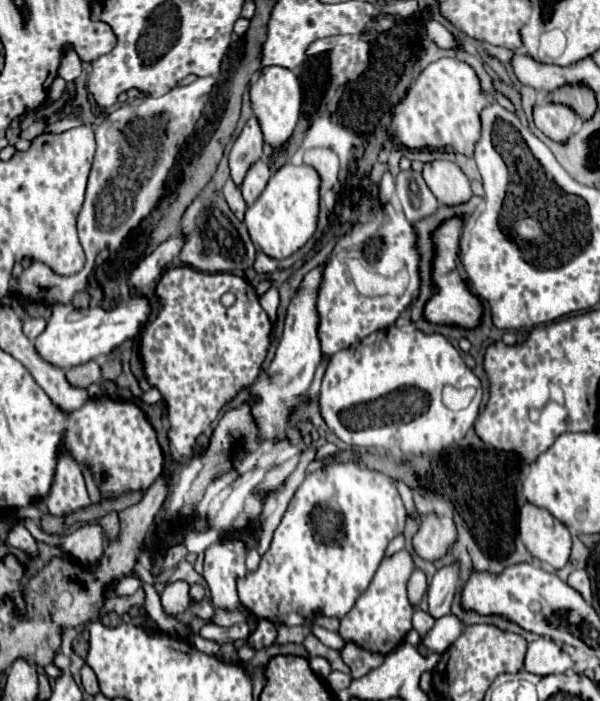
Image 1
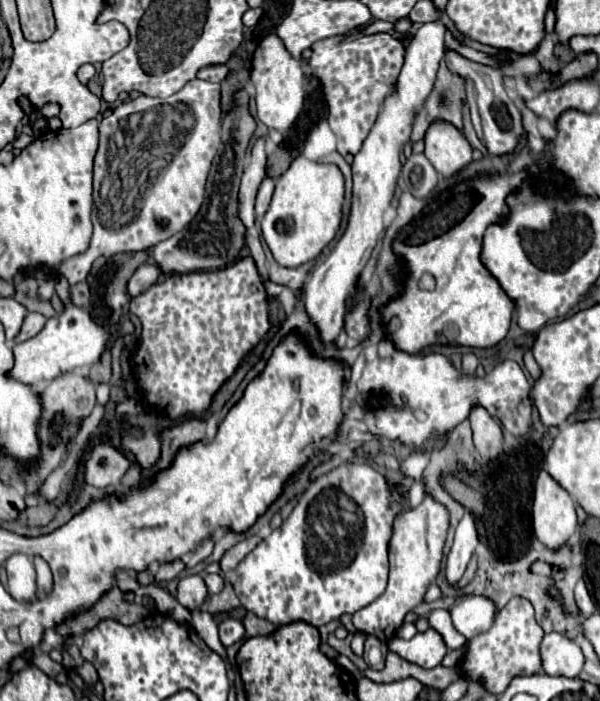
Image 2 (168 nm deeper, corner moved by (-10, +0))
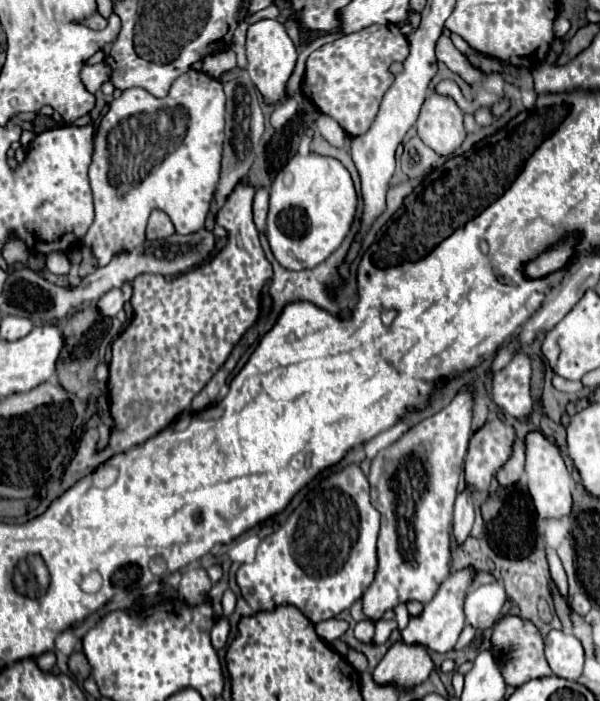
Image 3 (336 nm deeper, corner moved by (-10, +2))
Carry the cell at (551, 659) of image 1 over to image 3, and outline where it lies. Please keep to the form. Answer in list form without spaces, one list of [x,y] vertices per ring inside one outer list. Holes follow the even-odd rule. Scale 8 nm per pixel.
[[[550,630],[544,638],[546,660],[552,672],[566,680],[578,680],[584,666],[584,650],[576,636],[564,634],[562,630]]]

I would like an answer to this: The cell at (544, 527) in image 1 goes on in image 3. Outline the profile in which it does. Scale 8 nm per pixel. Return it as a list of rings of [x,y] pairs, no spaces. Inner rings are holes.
[[[542,432],[526,434],[526,476],[534,506],[542,518],[562,518],[572,508],[572,478],[556,442]]]

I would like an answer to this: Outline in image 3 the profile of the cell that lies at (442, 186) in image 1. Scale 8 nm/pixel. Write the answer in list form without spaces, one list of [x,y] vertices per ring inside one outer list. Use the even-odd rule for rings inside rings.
[[[428,94],[416,128],[418,136],[440,156],[452,156],[466,138],[462,110],[450,96]]]

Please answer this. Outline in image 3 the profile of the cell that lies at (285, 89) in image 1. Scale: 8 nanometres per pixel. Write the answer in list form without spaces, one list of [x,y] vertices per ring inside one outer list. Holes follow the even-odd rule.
[[[258,20],[248,26],[246,34],[246,56],[248,56],[248,74],[252,82],[262,92],[264,100],[270,104],[286,102],[286,82],[294,70],[298,52],[284,26],[278,20]]]

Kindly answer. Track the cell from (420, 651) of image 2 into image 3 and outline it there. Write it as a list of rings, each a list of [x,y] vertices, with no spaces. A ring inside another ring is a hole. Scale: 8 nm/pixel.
[[[462,568],[454,574],[450,574],[444,584],[440,586],[438,594],[424,604],[422,608],[422,614],[420,616],[410,616],[410,622],[404,630],[400,630],[402,634],[402,640],[408,642],[408,644],[424,644],[428,646],[432,652],[440,652],[440,654],[446,654],[454,648],[462,628],[464,628],[464,612],[462,612],[462,606],[464,606],[464,598],[468,594],[468,588],[472,584],[476,576],[476,570],[474,568]]]

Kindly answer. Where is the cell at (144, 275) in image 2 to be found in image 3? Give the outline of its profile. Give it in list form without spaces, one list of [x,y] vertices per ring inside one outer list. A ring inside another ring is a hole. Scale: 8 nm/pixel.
[[[126,282],[126,286],[118,288],[118,290],[110,290],[106,292],[98,302],[96,302],[96,308],[98,308],[98,314],[100,316],[116,316],[116,312],[122,310],[124,302],[130,300],[132,296],[132,286]]]

